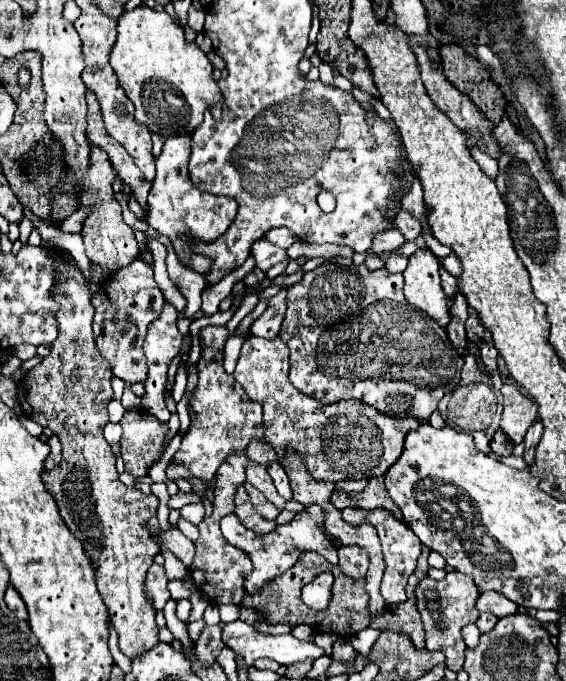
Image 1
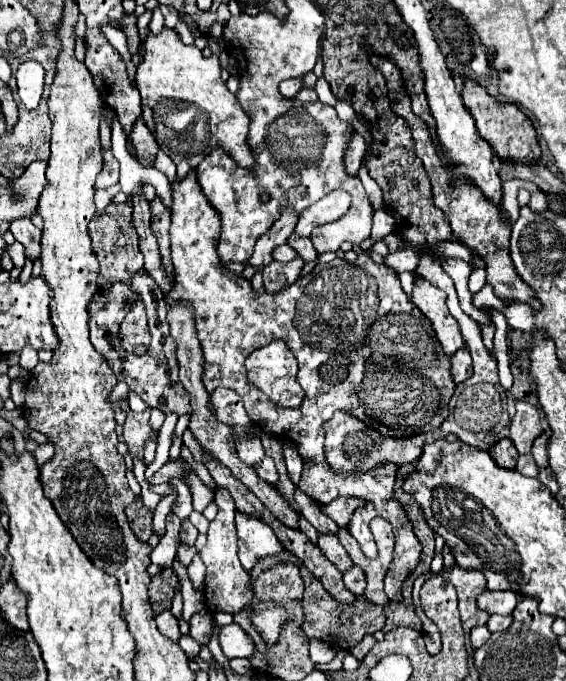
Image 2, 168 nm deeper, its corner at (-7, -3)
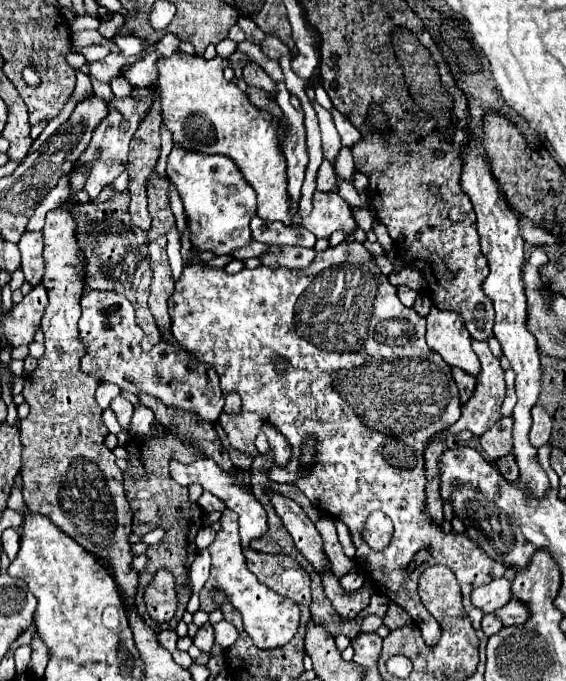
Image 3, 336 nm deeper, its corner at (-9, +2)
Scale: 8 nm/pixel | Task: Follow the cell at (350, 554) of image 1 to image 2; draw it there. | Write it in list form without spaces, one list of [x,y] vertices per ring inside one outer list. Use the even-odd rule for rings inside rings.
[[[352,566],[346,574],[344,574],[344,586],[354,594],[354,596],[362,596],[364,588],[366,588],[366,580],[362,576],[362,570],[358,570],[356,566]]]

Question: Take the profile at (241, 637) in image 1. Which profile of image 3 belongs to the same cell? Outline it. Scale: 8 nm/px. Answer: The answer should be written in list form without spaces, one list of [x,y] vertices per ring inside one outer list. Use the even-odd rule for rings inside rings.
[[[220,621],[214,625],[214,635],[216,635],[216,643],[228,649],[238,639],[238,629],[228,621]]]

